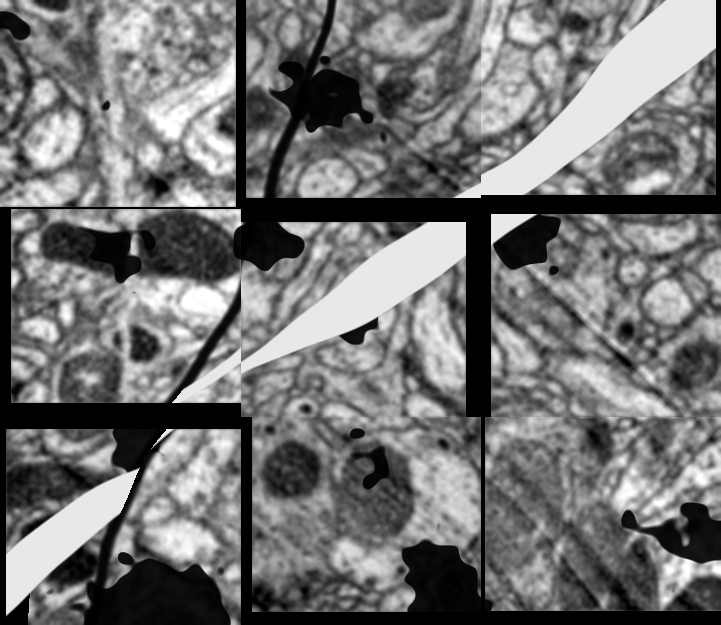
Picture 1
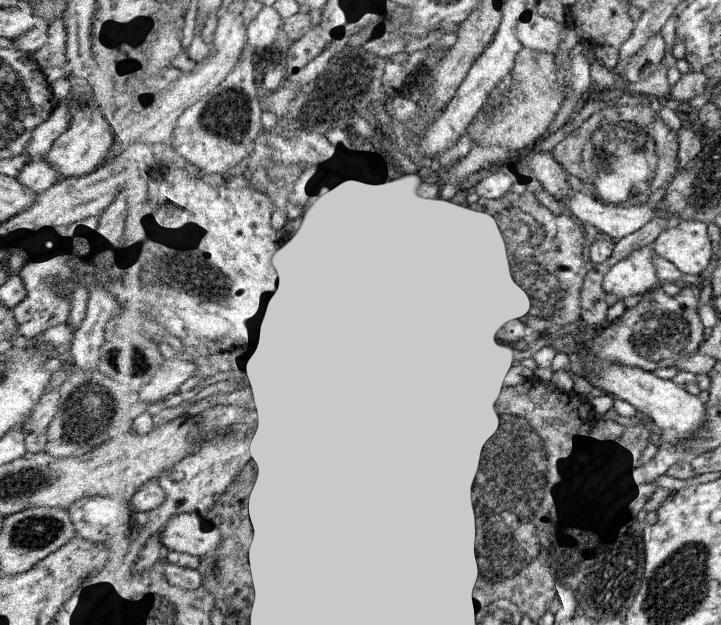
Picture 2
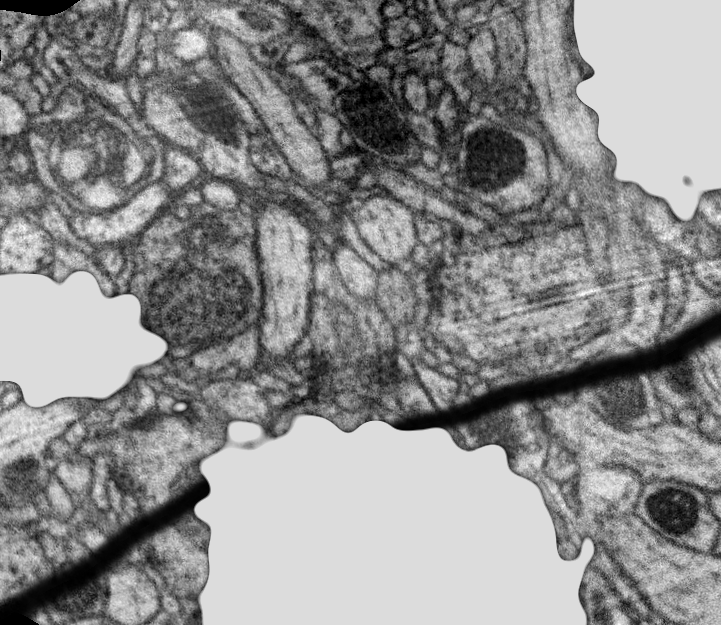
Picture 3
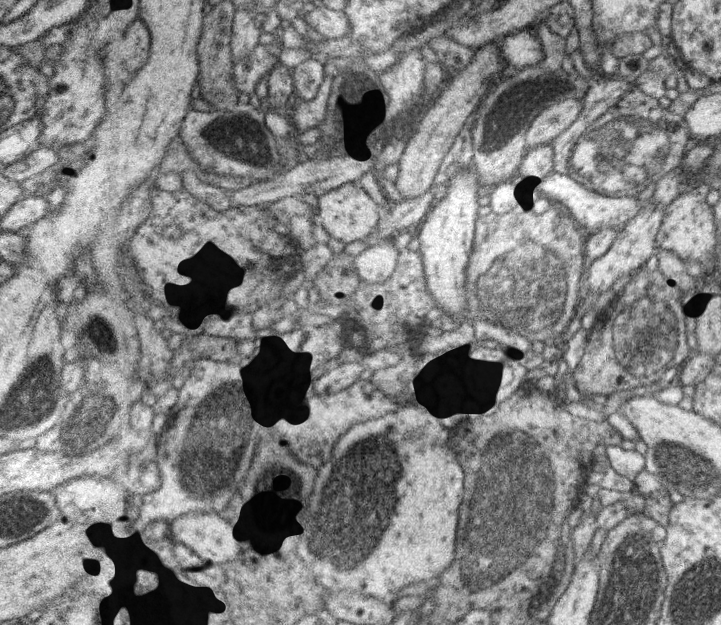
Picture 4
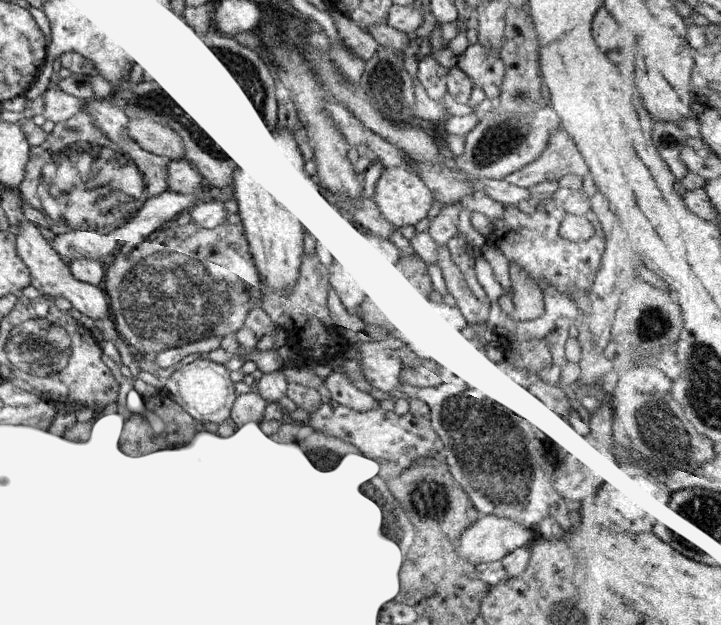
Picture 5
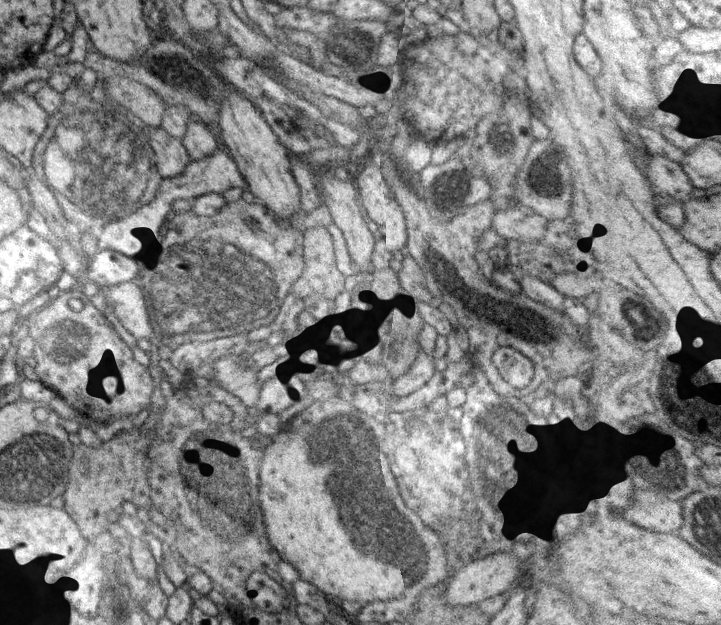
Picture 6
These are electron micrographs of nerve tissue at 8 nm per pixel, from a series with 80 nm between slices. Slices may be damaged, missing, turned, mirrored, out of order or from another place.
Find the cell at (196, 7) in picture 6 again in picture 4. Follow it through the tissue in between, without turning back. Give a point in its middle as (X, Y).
(523, 50)

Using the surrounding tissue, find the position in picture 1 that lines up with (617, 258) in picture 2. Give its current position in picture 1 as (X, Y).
(650, 282)

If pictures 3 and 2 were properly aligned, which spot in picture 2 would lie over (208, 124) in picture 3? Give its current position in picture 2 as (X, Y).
(506, 110)

